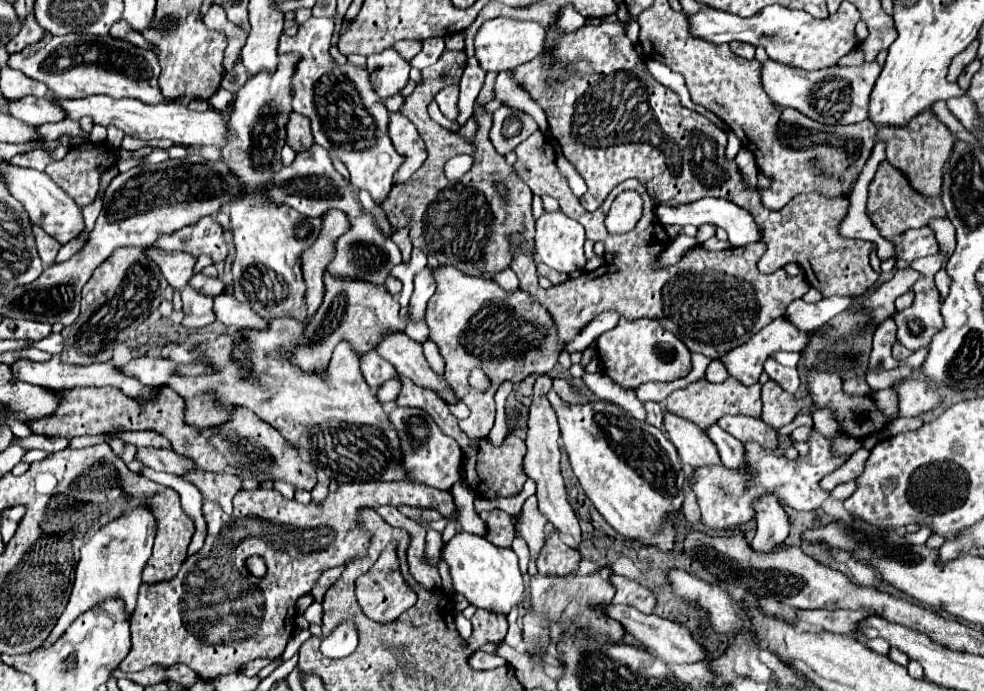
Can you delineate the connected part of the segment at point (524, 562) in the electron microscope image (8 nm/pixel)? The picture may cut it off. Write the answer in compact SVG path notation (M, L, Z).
M516 533L511 548L518 556L520 571L522 572L522 574L527 573L530 560L529 548L527 543Z

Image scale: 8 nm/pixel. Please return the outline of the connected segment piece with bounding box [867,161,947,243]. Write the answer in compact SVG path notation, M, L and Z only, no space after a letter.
M881 161L881 165L877 167L877 173L875 173L875 179L869 185L867 217L879 227L881 235L887 241L899 243L901 237L903 237L903 233L907 229L927 227L931 219L935 219L935 217L947 217L947 211L943 209L941 195L929 197L929 195L923 195L923 193L915 191L911 187L909 179L899 169L897 169L897 177L895 177L895 167L889 161Z

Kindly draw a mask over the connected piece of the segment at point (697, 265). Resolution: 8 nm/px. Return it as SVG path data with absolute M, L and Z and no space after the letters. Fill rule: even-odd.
M535 131L535 135L531 135L529 139L525 139L517 149L517 163L513 165L517 175L529 185L529 189L535 193L535 195L541 195L541 193L549 193L551 197L555 197L561 205L561 211L579 221L587 233L587 239L591 241L603 241L605 245L605 253L611 253L613 255L613 261L607 263L607 265L601 265L599 269L591 271L591 273L583 273L575 279L569 279L561 285L553 285L551 289L541 289L539 283L537 283L537 269L534 259L534 254L529 255L527 249L520 251L521 244L525 241L520 235L513 235L511 238L512 246L515 246L515 257L511 261L511 269L517 273L521 285L519 289L523 291L529 291L541 305L547 307L547 311L553 315L555 319L555 325L559 329L559 337L569 343L577 331L581 331L589 321L593 321L597 315L601 315L603 311L607 309L617 309L623 317L627 319L641 319L641 317L649 317L649 319L659 319L659 323L671 331L673 335L677 335L689 351L693 353L701 353L701 355L707 355L711 359L717 359L719 355L723 355L723 351L731 351L739 345L743 345L747 339L751 339L759 329L763 329L765 325L769 325L773 319L784 316L785 311L791 301L803 297L810 288L810 284L805 275L800 273L795 277L789 277L785 273L785 269L777 269L775 273L769 273L769 275L763 275L759 273L757 269L757 261L763 257L763 253L767 251L765 243L751 243L747 247L737 247L737 249L727 249L727 251L707 251L703 247L693 247L689 249L681 261L677 265L669 265L669 267L655 267L653 265L653 259L649 259L647 255L647 249L651 249L651 245L647 245L649 241L659 241L657 249L659 247L665 247L663 241L669 241L669 235L665 231L665 227L659 223L657 215L655 215L655 201L649 197L647 189L637 181L637 179L627 179L623 183L619 183L611 193L609 197L605 199L603 207L599 207L599 211L595 213L587 213L581 205L579 205L579 199L573 195L573 191L569 189L567 185L567 179L559 173L557 169L557 163L555 163L555 151L553 151L553 143L551 139L547 139L541 131ZM625 189L635 189L641 197L643 197L643 217L641 221L637 223L637 227L625 235L611 235L607 229L605 229L605 217L609 213L609 207L611 207L611 201Z

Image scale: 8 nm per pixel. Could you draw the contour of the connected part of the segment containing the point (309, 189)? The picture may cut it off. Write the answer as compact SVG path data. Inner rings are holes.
M313 145L311 151L297 155L291 167L285 167L277 175L273 175L273 179L267 183L267 201L275 205L287 205L307 217L321 217L331 209L339 209L347 217L365 215L355 189L337 171L333 173L329 153L319 145Z

